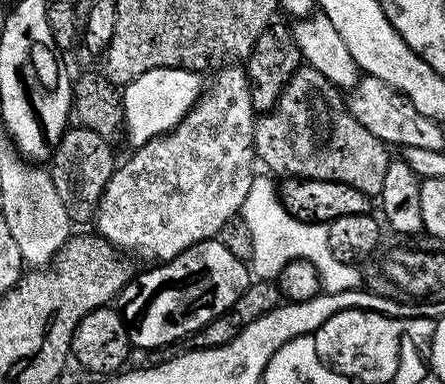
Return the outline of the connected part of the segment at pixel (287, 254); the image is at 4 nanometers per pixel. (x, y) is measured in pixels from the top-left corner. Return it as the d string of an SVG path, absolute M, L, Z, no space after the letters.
M255 175L252 183L248 187L248 195L242 204L240 220L248 227L248 232L252 235L252 255L248 262L253 276L258 279L274 279L281 274L283 267L293 261L306 261L318 272L318 284L323 293L343 293L349 289L357 289L363 283L361 268L358 265L340 263L336 255L332 255L332 246L328 244L328 231L326 225L312 221L301 221L292 215L284 207L284 203L278 198L278 185L275 178L270 175Z

